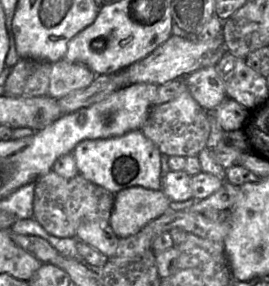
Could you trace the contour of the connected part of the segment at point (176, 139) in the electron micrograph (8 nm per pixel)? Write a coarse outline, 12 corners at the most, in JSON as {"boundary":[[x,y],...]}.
{"boundary":[[187,90],[154,105],[141,131],[162,154],[197,156],[209,111]]}

